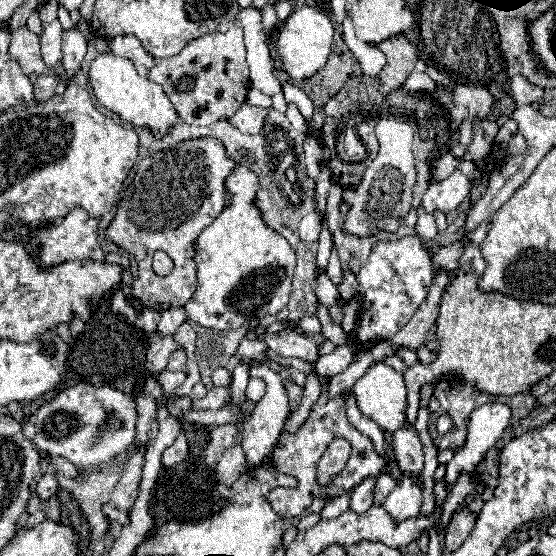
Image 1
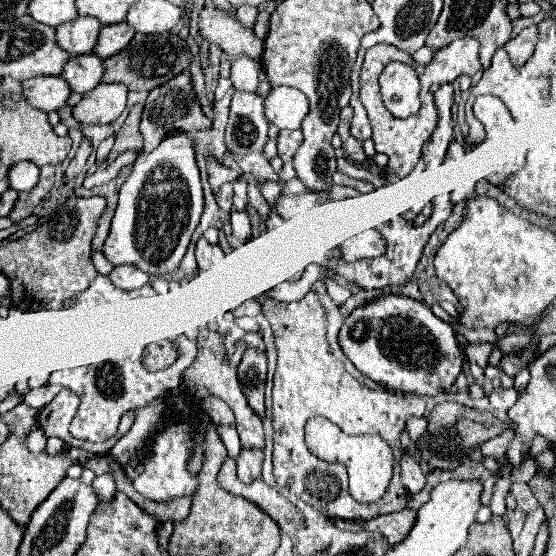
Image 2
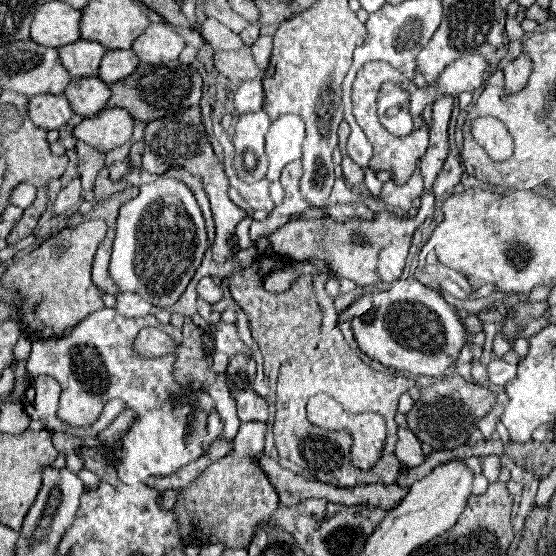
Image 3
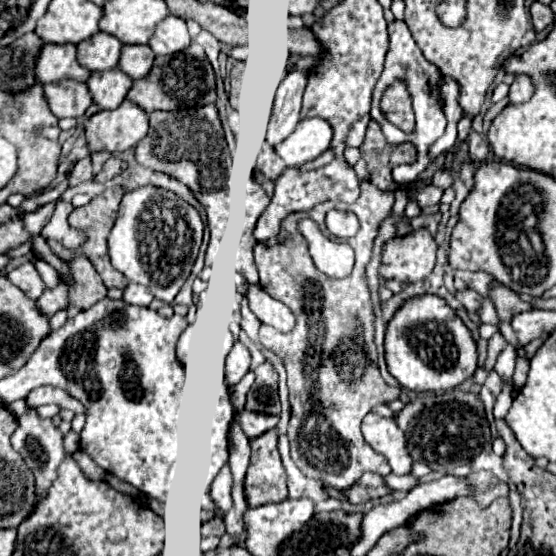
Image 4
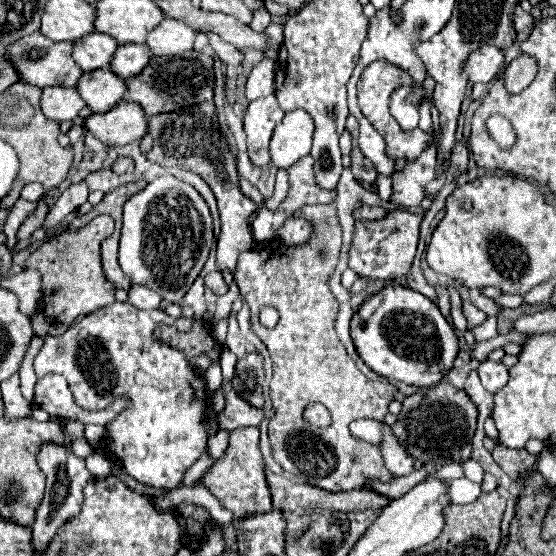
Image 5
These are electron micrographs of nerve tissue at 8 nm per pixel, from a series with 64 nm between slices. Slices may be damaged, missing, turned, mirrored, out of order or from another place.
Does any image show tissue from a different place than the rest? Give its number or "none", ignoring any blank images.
1

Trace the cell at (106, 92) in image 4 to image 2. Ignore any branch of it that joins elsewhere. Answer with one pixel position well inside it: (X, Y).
(86, 72)

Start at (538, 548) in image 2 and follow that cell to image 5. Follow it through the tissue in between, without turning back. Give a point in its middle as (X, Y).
(554, 468)

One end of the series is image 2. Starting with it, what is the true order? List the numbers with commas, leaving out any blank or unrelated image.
2, 3, 5, 4

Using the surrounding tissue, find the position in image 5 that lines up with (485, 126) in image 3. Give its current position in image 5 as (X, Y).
(493, 119)

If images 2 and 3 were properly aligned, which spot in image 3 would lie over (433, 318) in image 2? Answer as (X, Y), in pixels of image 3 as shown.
(435, 297)

